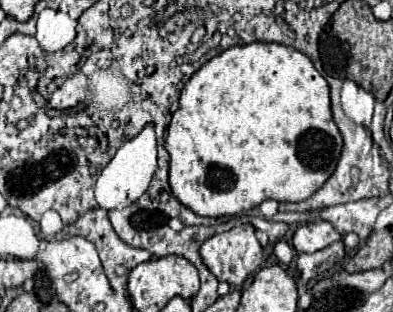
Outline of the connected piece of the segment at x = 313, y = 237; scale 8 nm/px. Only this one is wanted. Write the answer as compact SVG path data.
M316 220L316 222L308 222L308 224L298 226L292 242L298 252L316 252L316 250L322 250L328 244L340 240L340 238L342 236L334 230L334 226L330 226L330 222Z

